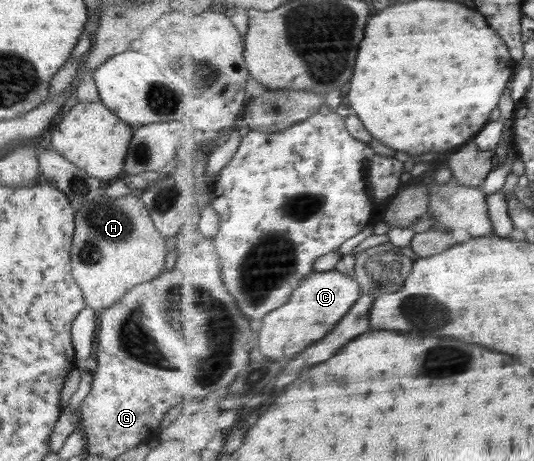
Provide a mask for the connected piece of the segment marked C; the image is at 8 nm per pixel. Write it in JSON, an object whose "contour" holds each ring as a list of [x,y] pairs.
{"contour":[[[337,268],[326,273],[315,272],[300,284],[288,305],[276,309],[276,313],[270,313],[264,319],[264,329],[260,327],[262,353],[270,359],[294,359],[332,332],[363,295],[363,287],[354,276]]]}

